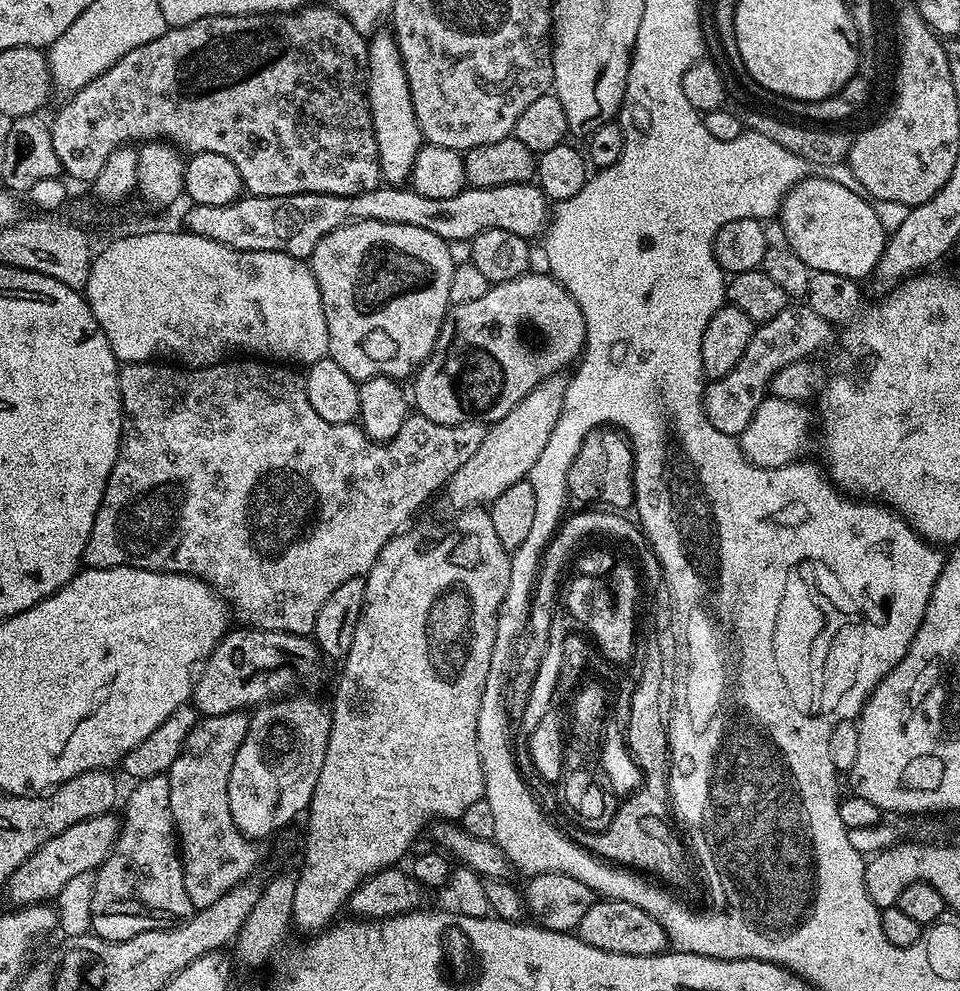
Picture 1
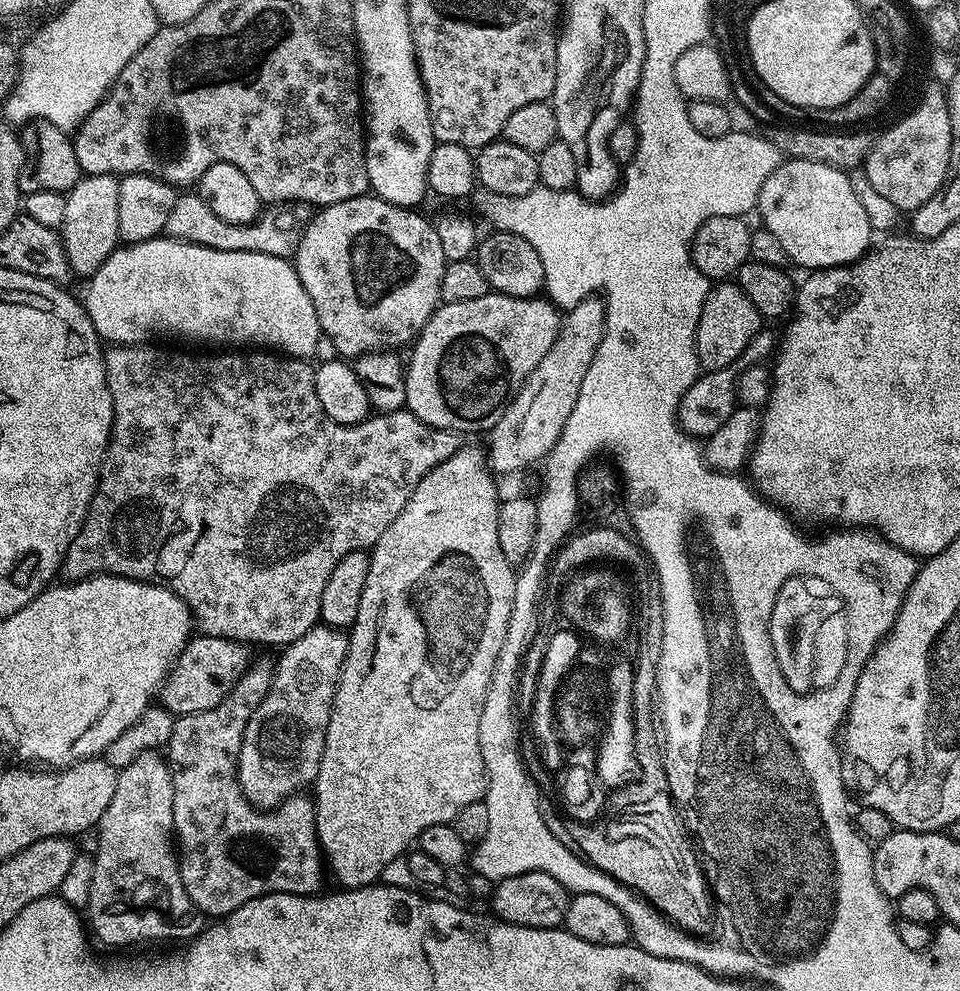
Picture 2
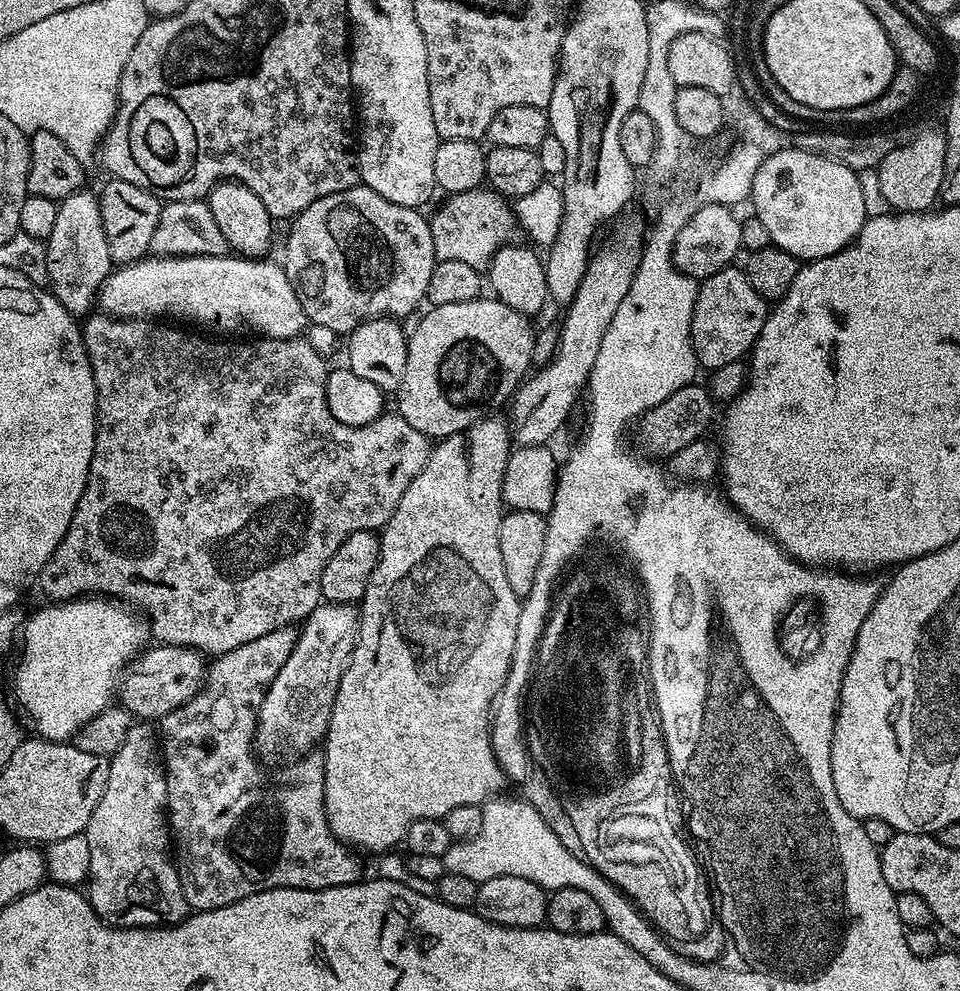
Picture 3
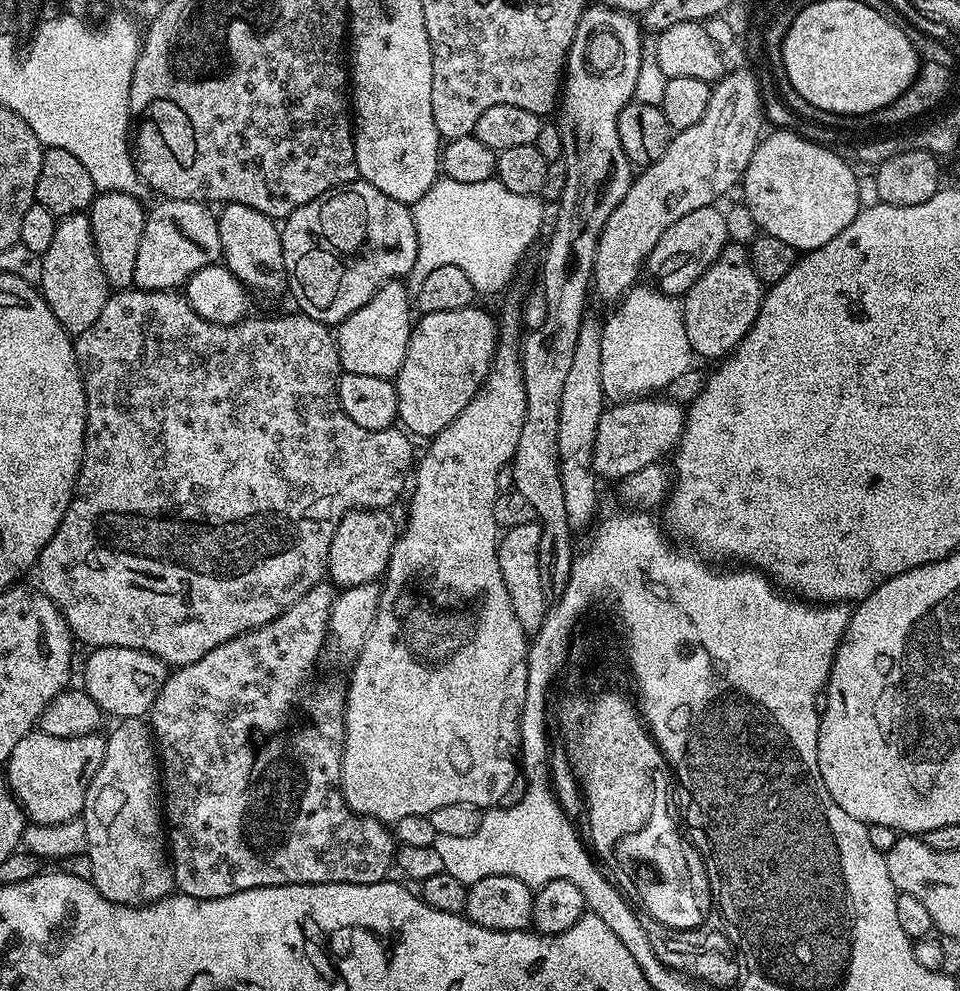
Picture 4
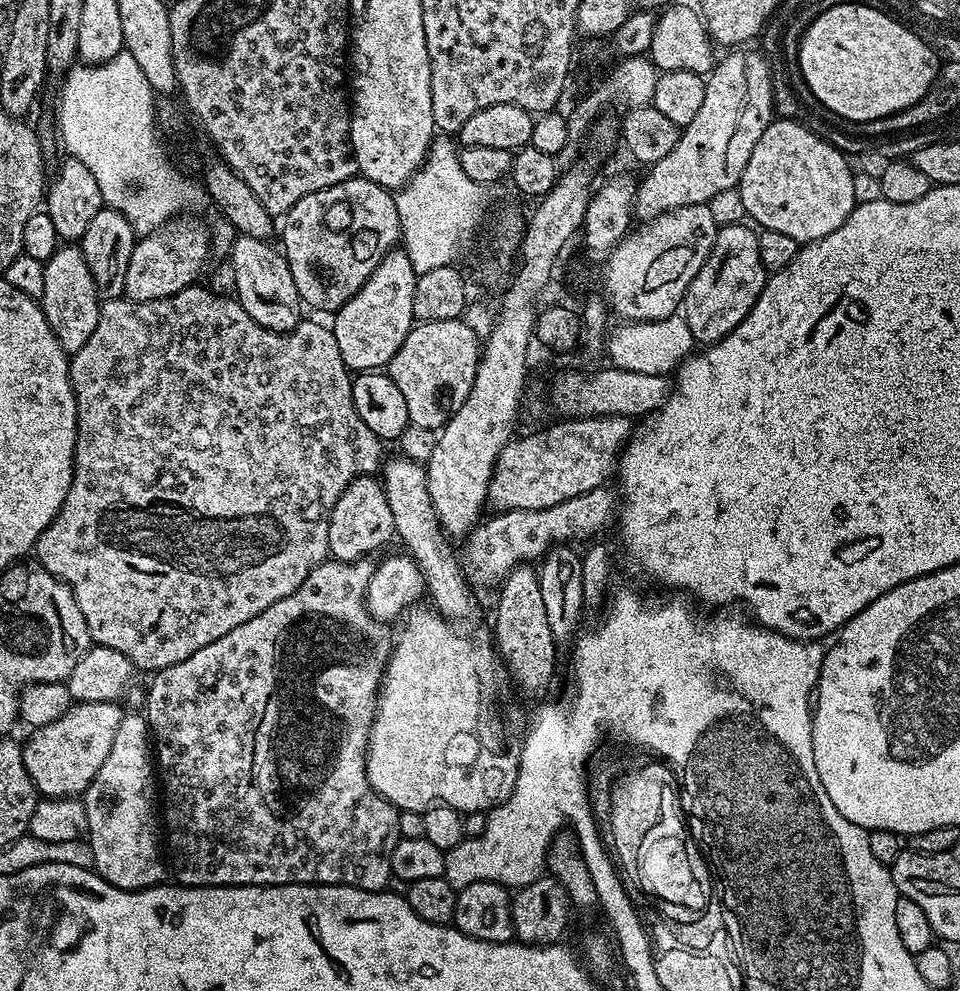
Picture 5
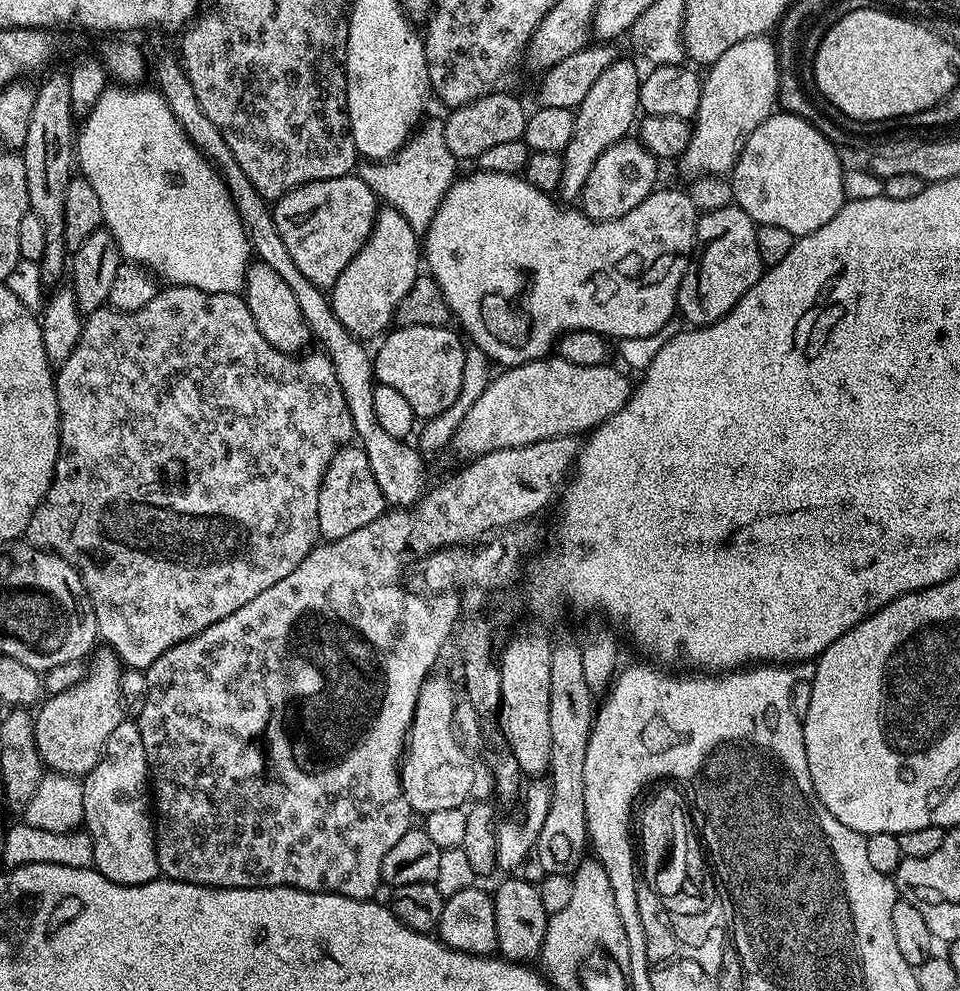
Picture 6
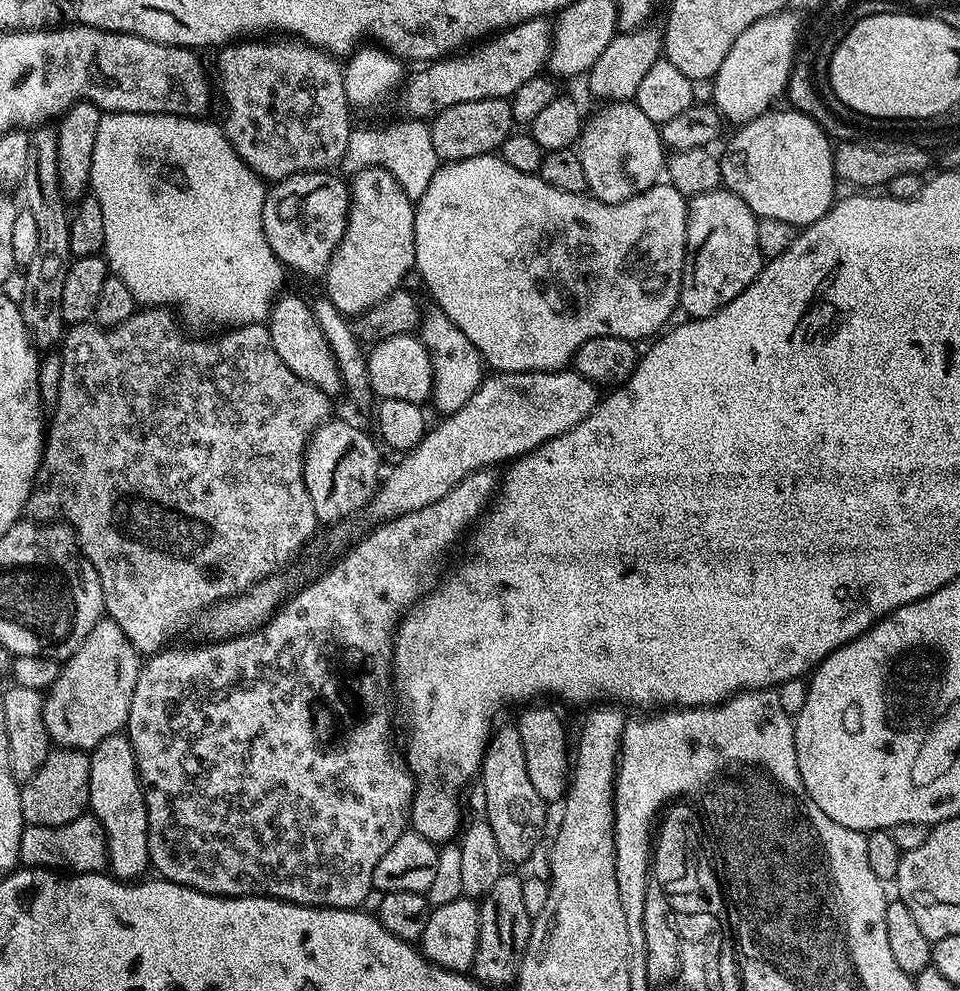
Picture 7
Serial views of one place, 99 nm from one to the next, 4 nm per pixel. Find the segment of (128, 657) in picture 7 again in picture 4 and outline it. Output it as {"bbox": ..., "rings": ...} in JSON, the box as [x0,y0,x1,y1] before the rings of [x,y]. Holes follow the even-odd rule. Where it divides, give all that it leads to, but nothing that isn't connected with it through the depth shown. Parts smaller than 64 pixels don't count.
{"bbox":[6,730,106,824],"rings":[[[33,730],[14,746],[6,765],[10,790],[24,809],[24,815],[33,824],[61,824],[75,820],[84,811],[86,790],[102,766],[106,754],[106,739],[103,735],[54,738]]]}

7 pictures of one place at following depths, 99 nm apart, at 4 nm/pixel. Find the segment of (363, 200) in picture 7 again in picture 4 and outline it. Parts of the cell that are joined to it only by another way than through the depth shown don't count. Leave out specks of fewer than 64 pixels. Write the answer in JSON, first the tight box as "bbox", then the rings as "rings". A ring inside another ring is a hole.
{"bbox":[335,280,414,378],"rings":[[[400,280],[384,284],[366,306],[354,310],[354,314],[347,316],[335,329],[336,349],[344,372],[370,374],[370,378],[395,378],[398,375],[414,327],[414,304],[409,289],[402,285]]]}

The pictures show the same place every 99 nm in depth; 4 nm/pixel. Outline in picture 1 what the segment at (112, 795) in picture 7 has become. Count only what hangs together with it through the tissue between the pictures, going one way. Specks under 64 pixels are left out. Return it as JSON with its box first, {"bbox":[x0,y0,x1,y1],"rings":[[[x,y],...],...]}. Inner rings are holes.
{"bbox":[92,775,192,940],"rings":[[[167,775],[139,781],[122,811],[120,833],[106,862],[97,868],[92,907],[92,932],[103,940],[129,940],[146,930],[174,928],[192,915],[180,862],[176,823],[170,814]]]}

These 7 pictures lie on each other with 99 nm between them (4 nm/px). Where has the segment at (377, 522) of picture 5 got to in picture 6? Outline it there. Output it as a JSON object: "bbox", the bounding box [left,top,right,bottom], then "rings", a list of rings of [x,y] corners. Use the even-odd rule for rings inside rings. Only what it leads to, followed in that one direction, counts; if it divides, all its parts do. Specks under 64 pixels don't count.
{"bbox":[318,446,386,542],"rings":[[[345,446],[334,454],[328,464],[324,481],[318,494],[318,526],[320,535],[325,541],[335,542],[362,530],[370,522],[384,515],[386,505],[382,490],[378,490],[378,482],[374,482],[374,470],[370,470],[370,462],[363,448]]]}

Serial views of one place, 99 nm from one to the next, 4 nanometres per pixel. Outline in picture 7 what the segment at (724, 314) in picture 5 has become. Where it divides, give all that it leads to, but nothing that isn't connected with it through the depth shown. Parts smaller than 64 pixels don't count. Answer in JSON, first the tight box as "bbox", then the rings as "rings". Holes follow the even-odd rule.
{"bbox":[679,186,766,318],"rings":[[[723,186],[688,200],[684,273],[680,279],[679,302],[685,317],[699,318],[714,314],[738,298],[738,294],[754,282],[766,263],[758,250],[757,219],[738,194],[729,192]]]}

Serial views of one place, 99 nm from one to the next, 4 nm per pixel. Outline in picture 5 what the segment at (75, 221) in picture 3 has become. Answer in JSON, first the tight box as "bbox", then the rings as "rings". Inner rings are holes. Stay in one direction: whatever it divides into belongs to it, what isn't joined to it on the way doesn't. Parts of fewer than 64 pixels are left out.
{"bbox":[38,243,102,354],"rings":[[[65,243],[56,249],[56,253],[49,260],[44,261],[42,294],[38,303],[50,330],[54,330],[54,338],[58,338],[58,346],[62,346],[64,352],[71,354],[82,350],[82,346],[86,346],[86,338],[90,338],[90,334],[94,334],[94,326],[98,326],[98,314],[102,301],[96,292],[94,278],[90,278],[90,266],[86,266],[86,258],[82,258],[82,250],[75,243]]]}

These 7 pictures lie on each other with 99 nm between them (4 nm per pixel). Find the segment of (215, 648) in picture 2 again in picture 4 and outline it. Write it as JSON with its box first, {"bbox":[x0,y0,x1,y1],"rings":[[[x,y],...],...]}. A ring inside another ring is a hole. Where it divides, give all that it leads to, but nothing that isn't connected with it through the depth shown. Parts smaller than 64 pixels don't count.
{"bbox":[83,646,169,718],"rings":[[[106,646],[92,648],[88,661],[84,664],[83,691],[94,698],[101,713],[108,712],[115,718],[130,716],[147,717],[151,713],[154,702],[168,681],[169,665],[162,663],[156,656],[142,650],[134,650],[126,646]]]}

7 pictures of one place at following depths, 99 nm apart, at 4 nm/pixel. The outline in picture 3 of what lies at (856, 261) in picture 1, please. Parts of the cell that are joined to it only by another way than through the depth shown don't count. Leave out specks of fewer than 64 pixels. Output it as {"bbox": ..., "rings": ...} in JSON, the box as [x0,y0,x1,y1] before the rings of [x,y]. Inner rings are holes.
{"bbox":[751,148,869,262],"rings":[[[783,148],[765,155],[758,166],[758,174],[754,174],[751,204],[751,211],[762,222],[762,226],[766,226],[766,234],[770,234],[772,244],[786,250],[801,262],[826,258],[842,250],[860,233],[869,217],[866,201],[862,199],[858,173],[838,162],[827,160],[825,156],[810,154],[797,148]]]}

